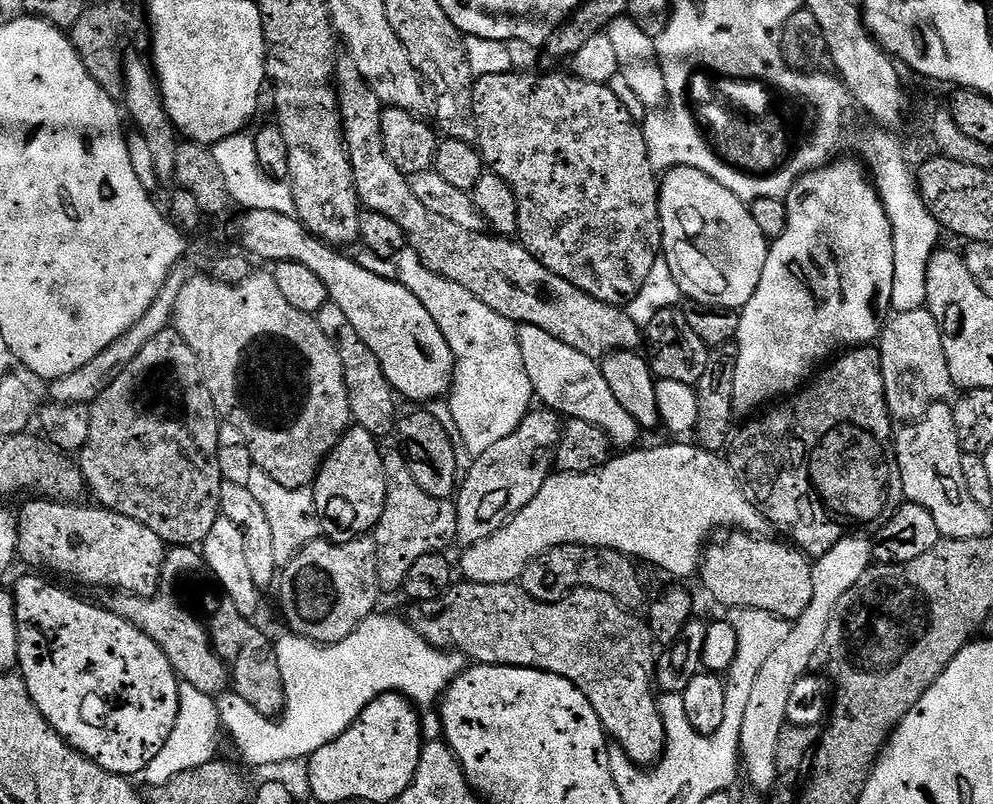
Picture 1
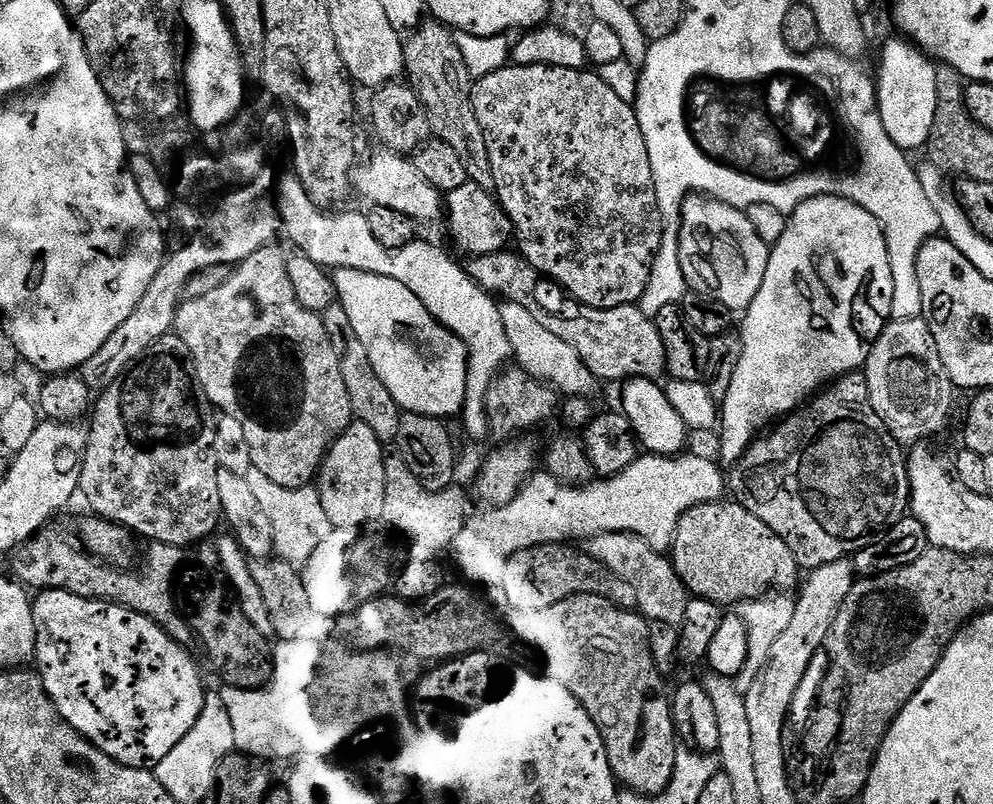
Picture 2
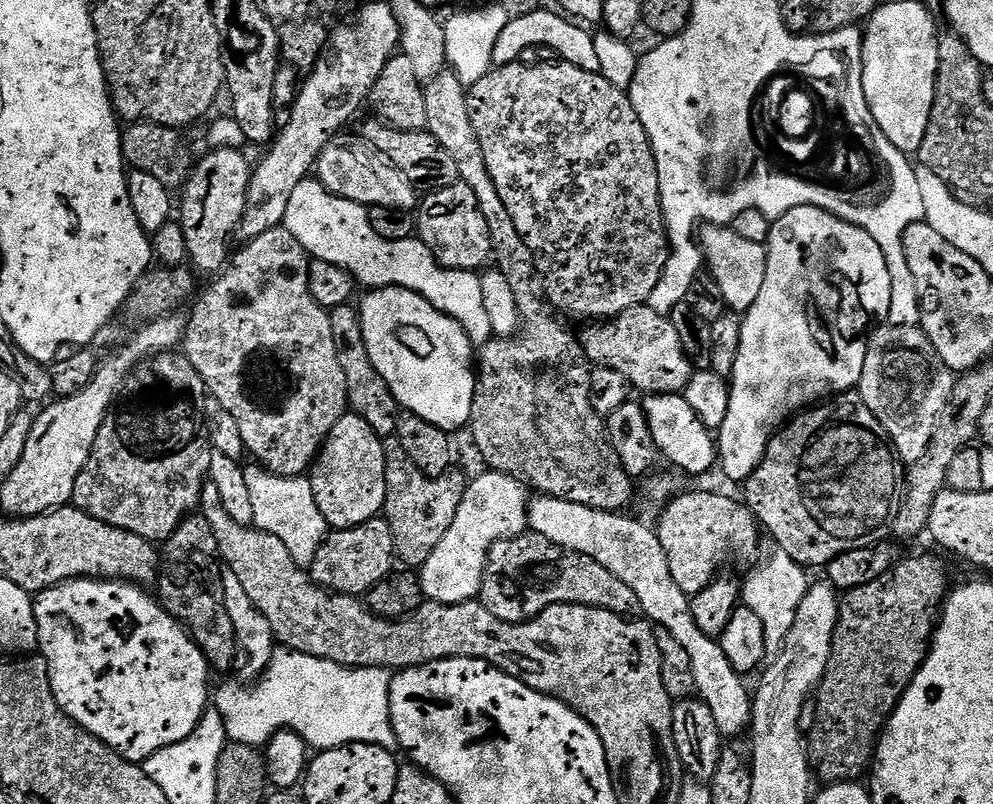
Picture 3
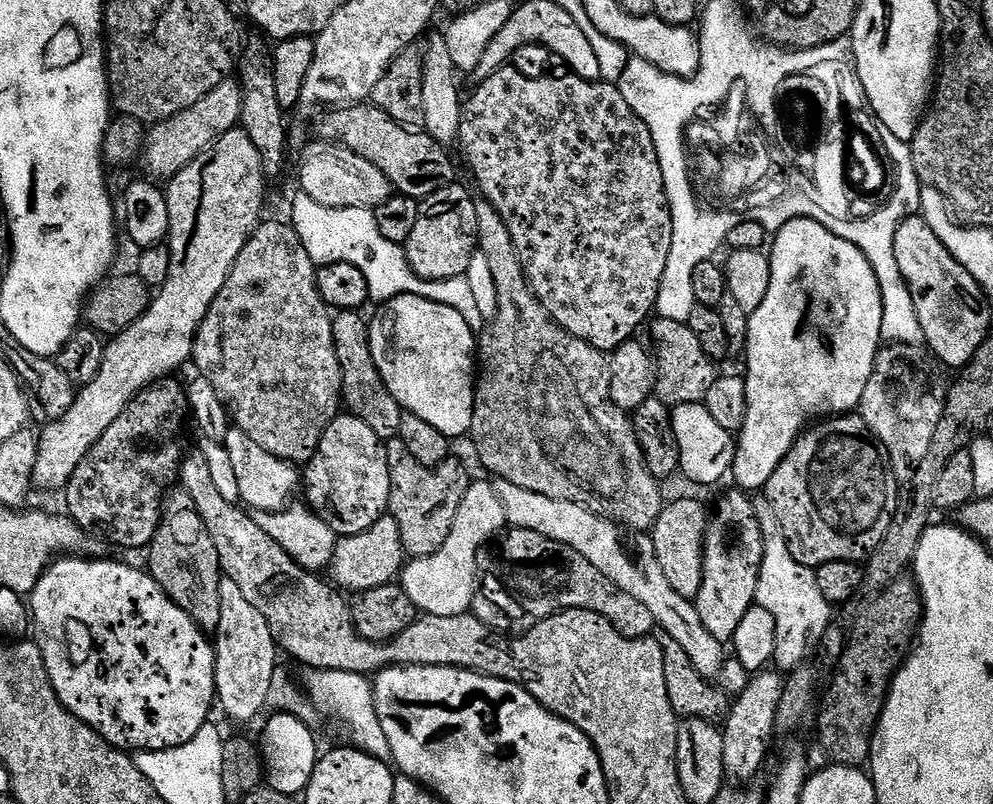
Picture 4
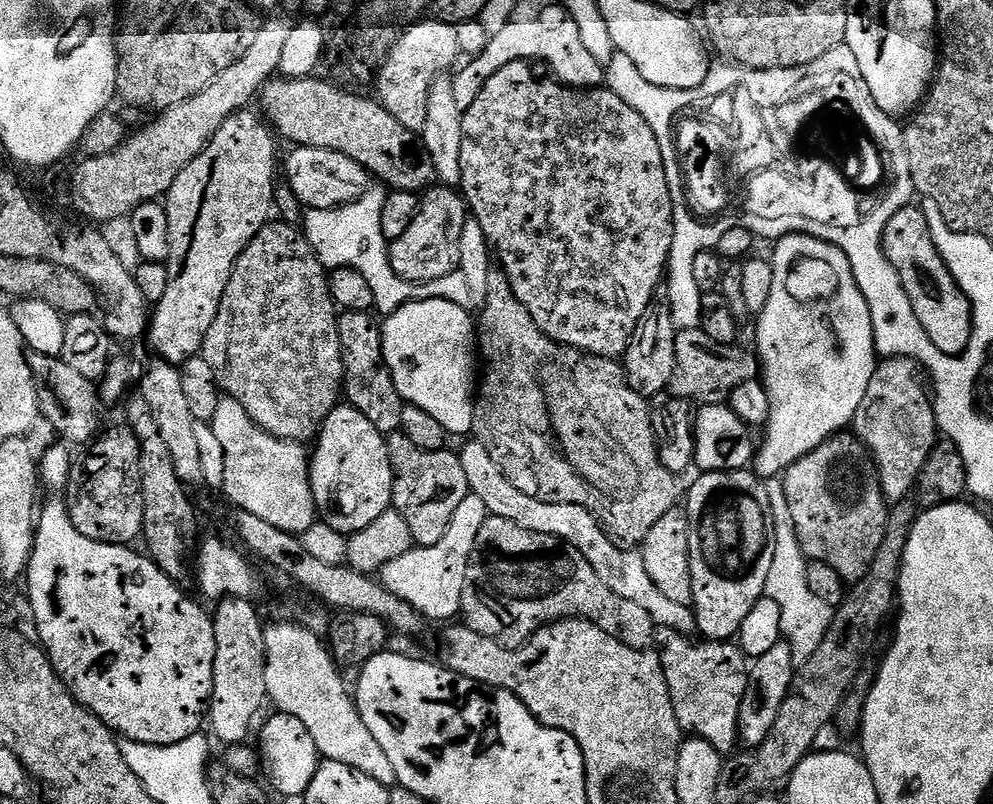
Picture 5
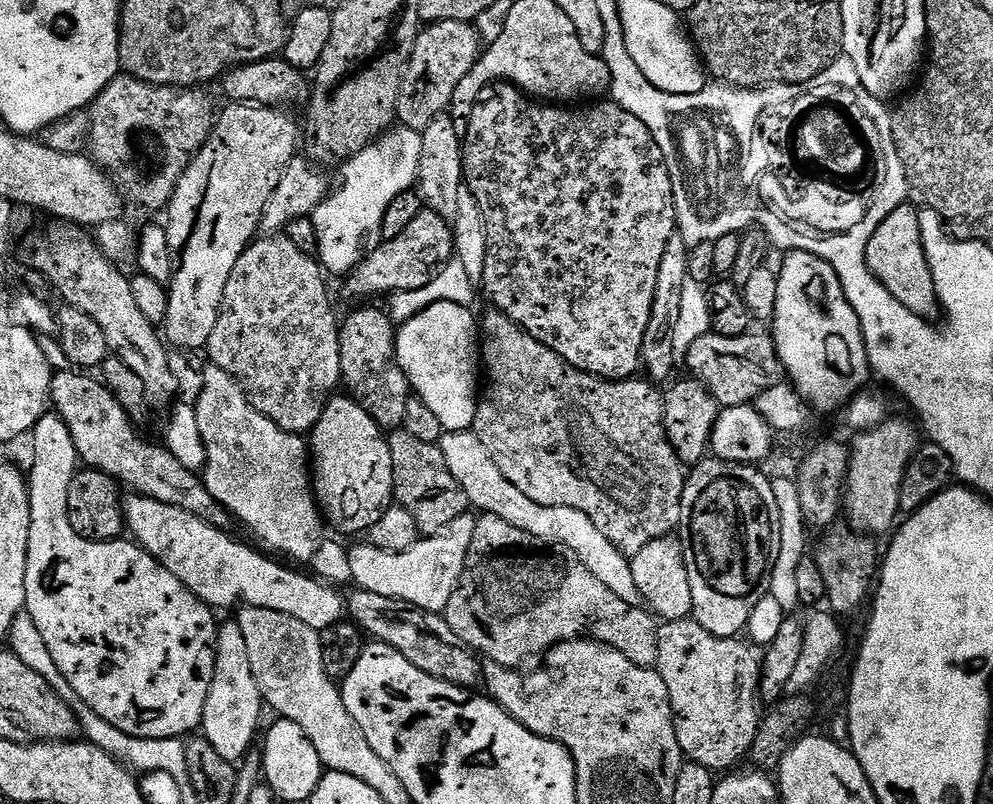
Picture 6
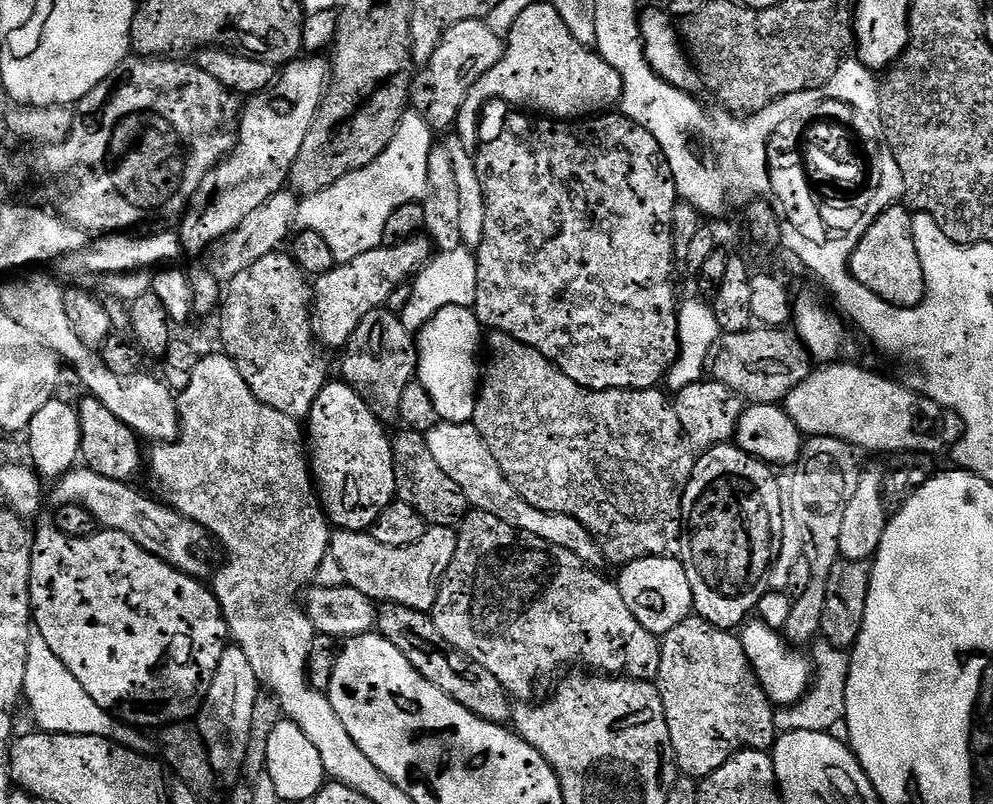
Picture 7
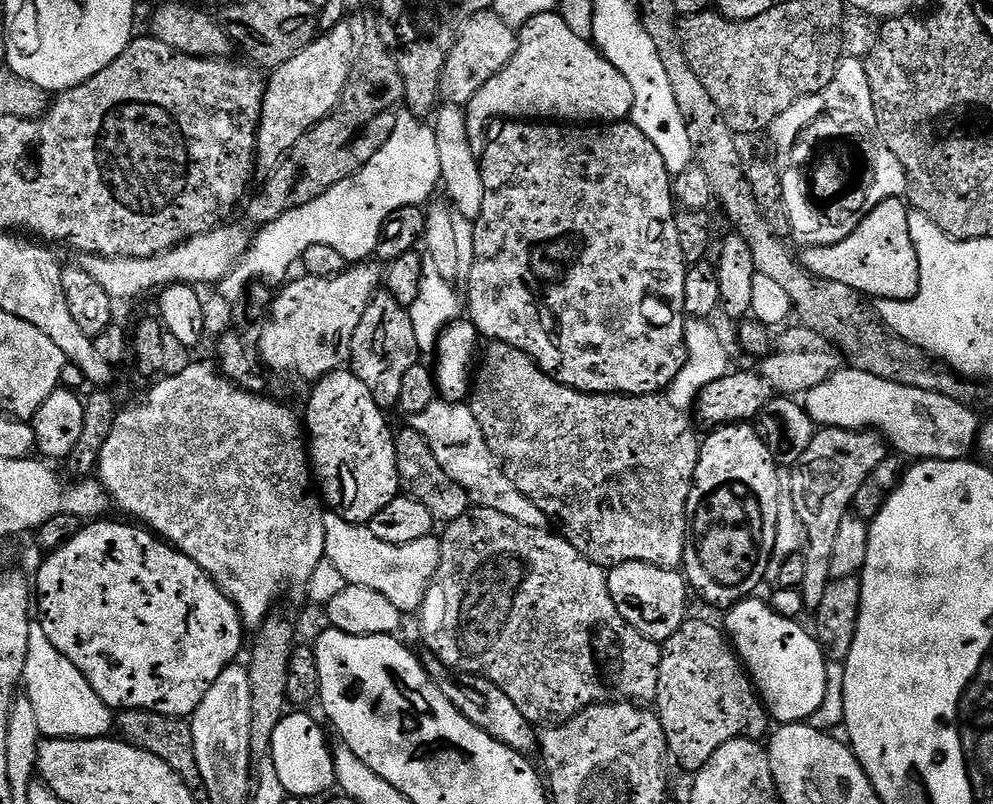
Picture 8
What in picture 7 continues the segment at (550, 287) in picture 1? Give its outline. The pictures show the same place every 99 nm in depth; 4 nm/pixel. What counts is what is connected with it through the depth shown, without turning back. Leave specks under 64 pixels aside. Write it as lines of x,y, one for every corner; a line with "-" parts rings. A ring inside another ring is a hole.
753,326
747,332
721,335
710,360
711,379
739,392
753,404
780,404
798,382
811,376
814,361
791,331

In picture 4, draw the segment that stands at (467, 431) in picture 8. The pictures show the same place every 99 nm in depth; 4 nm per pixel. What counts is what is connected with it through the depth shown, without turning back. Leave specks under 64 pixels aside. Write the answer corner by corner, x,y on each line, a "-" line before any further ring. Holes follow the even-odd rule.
497,479
494,487
511,527
534,530
534,534
542,534
554,542
562,542
578,550
578,554
582,554
582,558
586,558
590,566
598,566
598,570
602,570
602,574
606,574
606,578
610,578
614,586
626,590
626,594
634,594
638,602
643,602
649,608
650,614
654,614
656,619
656,628
670,634
670,638
674,638
674,642
678,642
678,646
686,650
686,658
690,658
698,674
716,678
723,670
725,645
718,638
714,638
714,634
710,634
706,626
702,626
702,618
698,618
695,603
682,598
682,594
678,594
678,590
670,586
666,574
662,574
662,566
658,566
658,556
654,554
651,535
636,534
631,537
631,556
620,537
621,529
588,508
583,508
581,504
546,498
542,494
534,494
534,490
514,486
502,479

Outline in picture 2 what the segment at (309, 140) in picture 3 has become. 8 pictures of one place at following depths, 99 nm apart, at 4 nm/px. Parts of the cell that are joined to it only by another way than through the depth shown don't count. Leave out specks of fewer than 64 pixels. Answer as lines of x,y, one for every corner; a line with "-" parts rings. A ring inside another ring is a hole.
248,182
237,192
232,192
212,212
212,217
205,219
200,229
191,233
188,240
176,253
169,255
164,265
154,274
154,282
142,294
142,302
134,306
134,314
110,334
110,338
84,363
82,379
86,386
93,390
103,390
119,378
137,358
142,355
154,342
173,331
176,322
176,312
180,309
182,297
188,289
190,278
198,274
198,270
206,270
206,266
235,266
241,264
250,254
260,248
269,247
276,235
281,235
282,221
278,200
275,195
268,193
268,188
260,182

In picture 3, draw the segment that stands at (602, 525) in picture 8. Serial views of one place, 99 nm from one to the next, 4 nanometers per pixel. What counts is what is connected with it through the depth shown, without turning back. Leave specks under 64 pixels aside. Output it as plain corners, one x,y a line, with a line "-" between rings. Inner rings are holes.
445,70
435,80
427,83
424,97
428,119
426,131
438,138
438,142
442,142
443,148
450,153
450,158
458,162
460,183
474,190
482,216
486,218
486,226
490,226
495,267
503,274
510,290
516,295
516,308
520,311
521,326
516,335
493,338
479,349
476,397
470,425
472,440
491,471
513,476
529,489
537,488
537,493
581,504
587,508
597,508
603,512
620,512
627,509
624,507
632,500
634,480
626,474
614,450
612,439
608,436
605,417
599,416
591,405
593,369
590,367
590,361
584,355
584,347
580,345
579,339
575,335
571,336
555,320
557,317
550,311
549,305
538,291
536,263
532,260
530,246
526,246
522,234
518,234
518,226
514,226
514,218
510,218
510,210
506,210
502,198
498,198
498,190
494,187
494,180
490,178
490,170
486,170
486,158
482,158
482,144
478,142
478,136
474,134
474,126
470,122
466,87
454,71

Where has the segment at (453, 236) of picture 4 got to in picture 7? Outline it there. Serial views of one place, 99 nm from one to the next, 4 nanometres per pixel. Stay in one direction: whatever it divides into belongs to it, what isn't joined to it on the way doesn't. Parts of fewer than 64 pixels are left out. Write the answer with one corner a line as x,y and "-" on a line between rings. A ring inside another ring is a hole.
417,234
401,244
389,244
358,254
358,258
337,263
326,274
315,277
312,326
317,341
328,350
347,348
354,330
358,330
358,322
362,322
362,318
366,318
366,314
374,309
385,307
396,288
404,283
405,287
417,272
424,269
433,255
432,241
427,235

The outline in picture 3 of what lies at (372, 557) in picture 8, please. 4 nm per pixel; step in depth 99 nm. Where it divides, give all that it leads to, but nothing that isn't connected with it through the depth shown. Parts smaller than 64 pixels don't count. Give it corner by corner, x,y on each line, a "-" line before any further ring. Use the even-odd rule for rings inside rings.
484,470
475,480
469,479
468,489
464,492
462,502
458,506
458,514
454,514
454,522
450,522
450,530
442,537
442,542
434,546
430,558
419,565
418,575
425,597
433,604
464,604
468,600
476,600
484,581
484,567
488,565
488,555
492,547
500,540
512,540
529,531
528,513
530,511
529,489
521,480
507,476
501,472

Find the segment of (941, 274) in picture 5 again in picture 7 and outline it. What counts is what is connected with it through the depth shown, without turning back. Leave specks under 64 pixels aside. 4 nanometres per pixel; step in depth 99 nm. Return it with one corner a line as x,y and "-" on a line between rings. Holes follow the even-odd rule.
900,202
885,210
872,223
870,230
866,230
866,234
862,234
850,265
852,277
858,282
862,282
862,286
866,286
866,290
874,290
874,294
878,294
878,298
899,308
918,307
926,290
922,264
919,262
918,249
912,237
912,218
913,213

